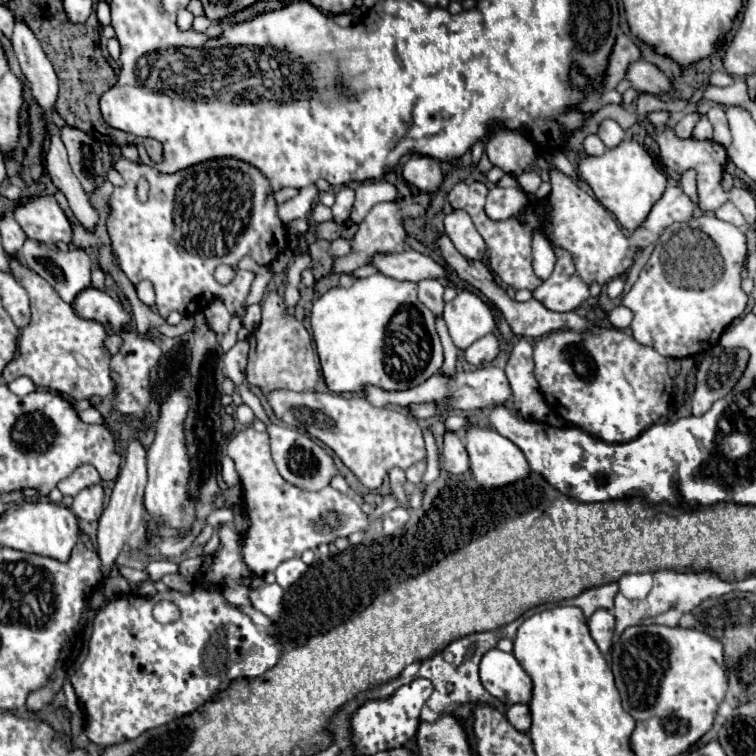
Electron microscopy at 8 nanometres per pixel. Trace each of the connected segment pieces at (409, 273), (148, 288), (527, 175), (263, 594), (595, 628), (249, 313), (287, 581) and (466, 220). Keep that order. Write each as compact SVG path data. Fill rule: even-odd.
M406 248L404 252L392 252L384 254L378 252L370 260L372 266L384 276L396 278L396 280L410 280L420 282L424 278L444 278L446 272L440 264L436 264L430 256L424 256L412 248Z
M140 282L138 286L136 286L136 292L138 292L138 298L146 304L146 306L150 306L150 308L154 308L154 290L152 290L152 284L150 282Z
M528 170L528 172L524 172L524 174L518 176L518 182L520 182L520 186L522 186L528 194L534 194L534 192L538 190L542 178L540 178L540 174L536 174L534 170Z
M264 584L258 590L250 590L252 606L270 618L280 618L284 612L284 594L278 584Z
M600 608L596 610L590 618L588 618L588 628L590 628L590 634L594 638L594 642L598 644L600 652L606 654L610 650L610 644L612 644L612 634L614 634L614 624L616 624L616 618L610 610L606 608Z
M252 304L246 308L246 314L242 318L242 326L252 332L260 324L260 304Z
M292 558L292 560L286 560L282 562L278 568L276 568L276 580L282 588L290 588L292 584L296 584L296 580L300 580L300 576L306 572L306 564L300 560L300 558Z
M452 210L450 214L444 216L444 228L446 234L450 236L450 240L454 242L456 250L472 260L480 260L486 244L482 240L482 236L478 234L478 230L474 228L472 218L464 212L464 210Z

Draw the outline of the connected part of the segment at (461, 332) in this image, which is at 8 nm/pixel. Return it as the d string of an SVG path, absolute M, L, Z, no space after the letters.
M462 290L458 292L458 296L450 302L444 304L444 320L446 320L446 326L448 326L448 332L454 340L454 344L462 350L466 350L472 342L476 342L478 338L490 334L496 326L494 326L494 318L492 318L492 312L490 308L470 290Z

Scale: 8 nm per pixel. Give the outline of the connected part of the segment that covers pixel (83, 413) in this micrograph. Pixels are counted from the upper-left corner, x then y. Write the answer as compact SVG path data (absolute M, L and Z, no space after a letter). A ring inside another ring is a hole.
M96 408L78 410L78 416L80 416L80 420L84 420L88 424L104 424L104 420L102 420L102 416L100 416L100 412Z

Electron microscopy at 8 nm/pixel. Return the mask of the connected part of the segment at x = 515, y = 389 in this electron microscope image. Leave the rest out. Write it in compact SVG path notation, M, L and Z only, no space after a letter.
M518 338L506 364L506 376L512 390L513 407L522 418L544 422L548 406L539 384L532 374L532 346L528 340Z

